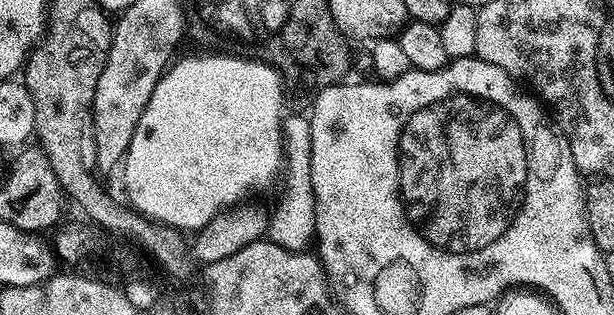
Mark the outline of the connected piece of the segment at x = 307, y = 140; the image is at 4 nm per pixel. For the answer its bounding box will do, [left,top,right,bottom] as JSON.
[267,113,317,251]

